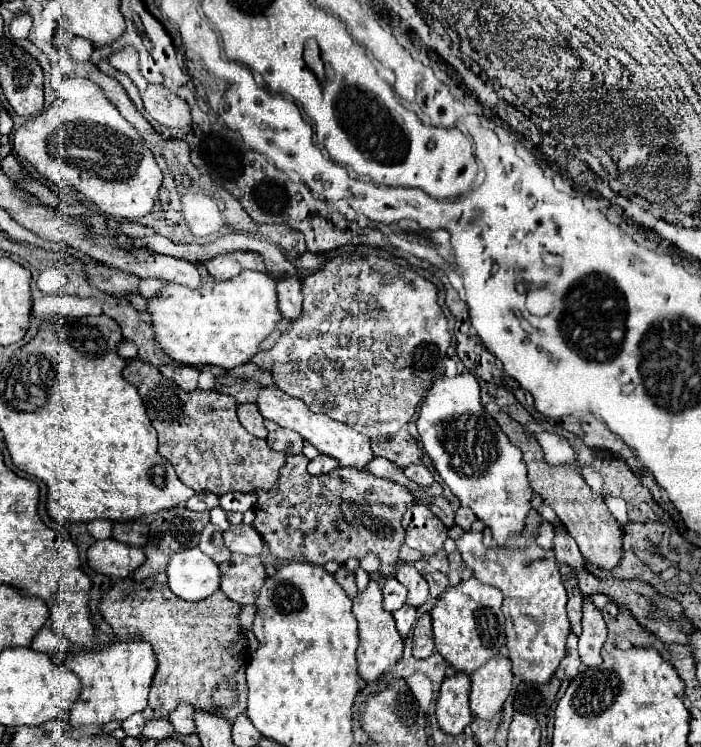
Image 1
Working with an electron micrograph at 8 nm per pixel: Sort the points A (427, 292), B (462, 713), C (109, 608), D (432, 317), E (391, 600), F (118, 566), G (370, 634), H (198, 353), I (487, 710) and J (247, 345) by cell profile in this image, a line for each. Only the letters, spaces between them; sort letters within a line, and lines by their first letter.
A D
B
C
E
F
G
H J
I

